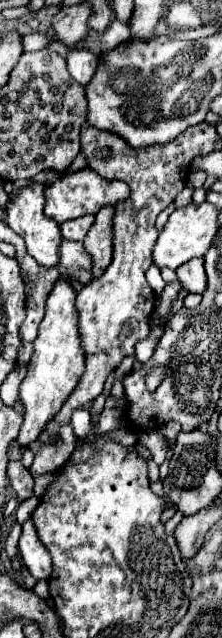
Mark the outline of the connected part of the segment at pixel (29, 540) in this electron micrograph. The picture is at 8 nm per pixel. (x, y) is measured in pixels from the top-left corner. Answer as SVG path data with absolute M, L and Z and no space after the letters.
M29 521L23 523L23 533L19 539L19 549L23 555L23 563L27 565L29 573L39 581L39 579L47 579L51 575L51 555L45 549L45 545L41 545L37 533L35 533L35 525Z

